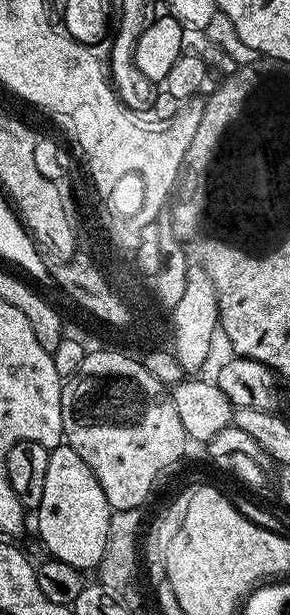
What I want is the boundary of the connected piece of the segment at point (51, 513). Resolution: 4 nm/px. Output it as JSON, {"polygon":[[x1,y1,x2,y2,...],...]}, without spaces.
{"polygon":[[67,445,50,450,47,482,43,484,43,501,35,508,37,531,52,558,78,567,83,573,96,568,109,540,111,508,92,469]]}

